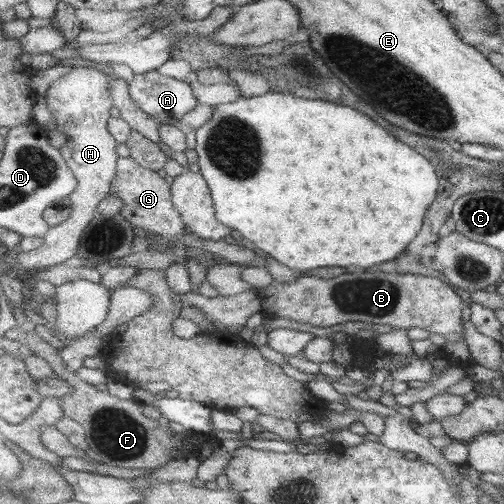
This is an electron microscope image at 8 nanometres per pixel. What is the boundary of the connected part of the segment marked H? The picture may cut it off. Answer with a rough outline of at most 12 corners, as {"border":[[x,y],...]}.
{"border":[[80,66],[51,84],[47,108],[78,177],[71,216],[19,271],[78,256],[111,193],[120,142],[105,72]]}

